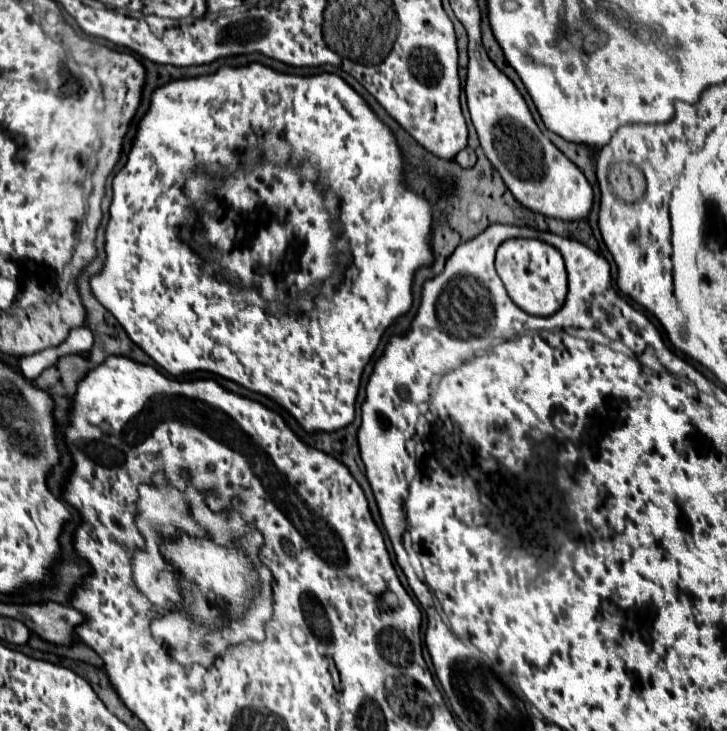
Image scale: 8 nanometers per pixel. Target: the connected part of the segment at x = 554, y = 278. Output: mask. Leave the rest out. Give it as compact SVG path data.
M527 238L507 240L497 250L495 268L509 292L511 300L527 314L551 316L563 306L565 296L567 296L565 262L563 262L563 256L559 254L559 250L549 246L547 242L527 240Z

